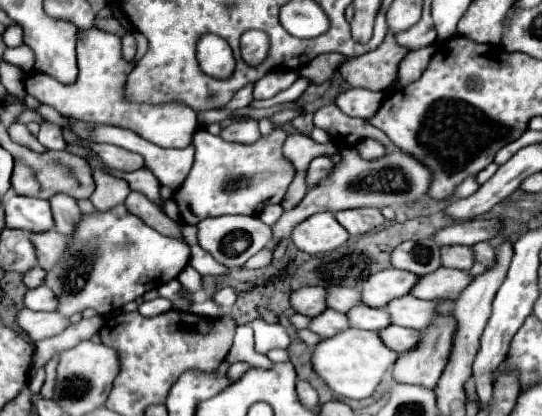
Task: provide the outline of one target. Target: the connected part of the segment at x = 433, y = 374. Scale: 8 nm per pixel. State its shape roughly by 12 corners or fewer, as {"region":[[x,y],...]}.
{"region":[[437,300],[393,380],[435,388],[453,350],[455,300]]}

